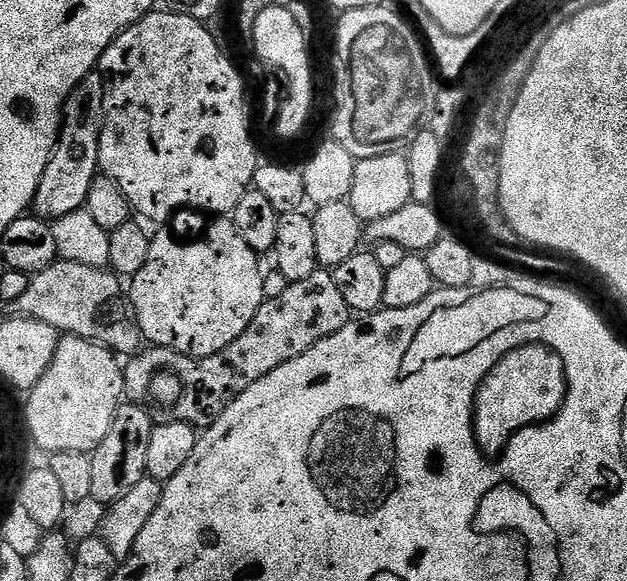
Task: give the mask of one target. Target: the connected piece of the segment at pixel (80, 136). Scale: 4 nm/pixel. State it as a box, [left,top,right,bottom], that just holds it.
[32,73,106,221]

